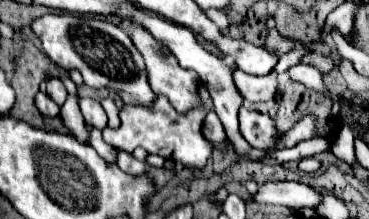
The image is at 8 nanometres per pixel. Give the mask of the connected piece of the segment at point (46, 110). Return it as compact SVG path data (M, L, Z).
M39 92L39 94L35 96L35 106L37 106L37 110L39 110L43 116L49 116L49 118L59 116L59 110L61 110L45 92Z

